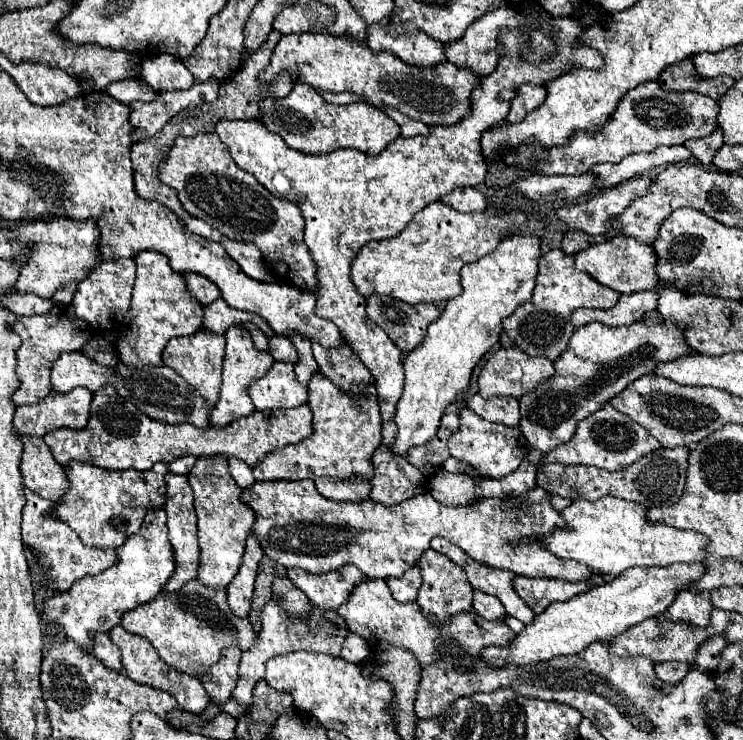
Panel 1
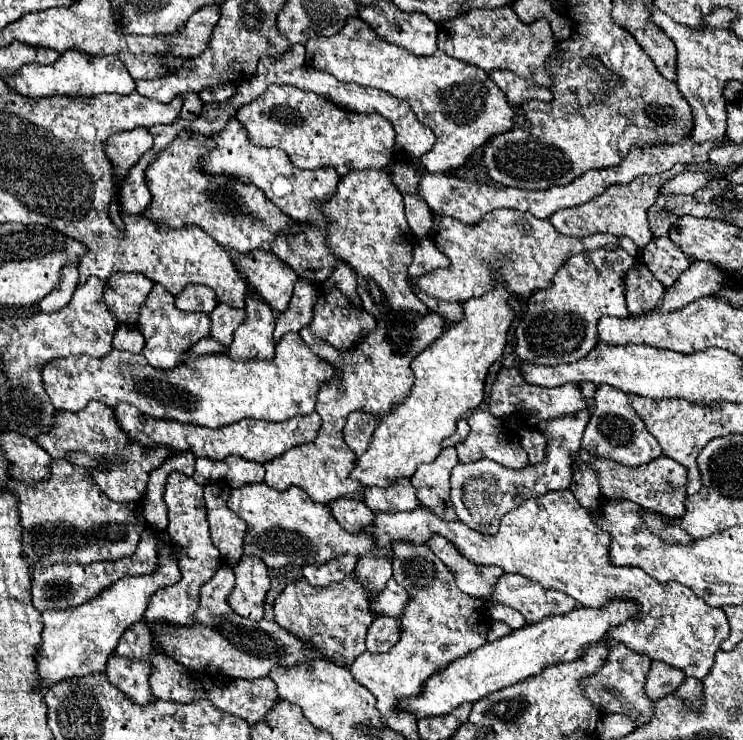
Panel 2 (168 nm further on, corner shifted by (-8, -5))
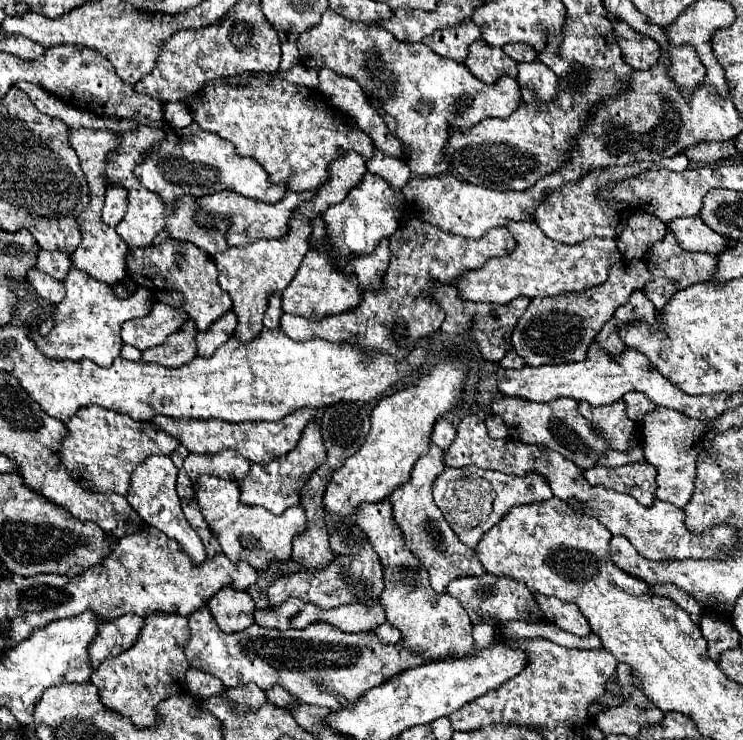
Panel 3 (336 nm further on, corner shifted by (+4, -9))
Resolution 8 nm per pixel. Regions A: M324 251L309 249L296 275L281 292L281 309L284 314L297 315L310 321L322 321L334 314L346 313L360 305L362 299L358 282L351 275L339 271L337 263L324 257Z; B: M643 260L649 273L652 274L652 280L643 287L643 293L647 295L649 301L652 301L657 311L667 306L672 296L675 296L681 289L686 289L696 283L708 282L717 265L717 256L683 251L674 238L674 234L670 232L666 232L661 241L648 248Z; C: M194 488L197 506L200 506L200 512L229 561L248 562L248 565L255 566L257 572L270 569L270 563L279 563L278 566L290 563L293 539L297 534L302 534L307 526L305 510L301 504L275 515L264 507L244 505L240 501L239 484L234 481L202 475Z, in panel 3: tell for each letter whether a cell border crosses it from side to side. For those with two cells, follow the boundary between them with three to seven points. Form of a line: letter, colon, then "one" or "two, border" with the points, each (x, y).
A: one
B: one
C: one

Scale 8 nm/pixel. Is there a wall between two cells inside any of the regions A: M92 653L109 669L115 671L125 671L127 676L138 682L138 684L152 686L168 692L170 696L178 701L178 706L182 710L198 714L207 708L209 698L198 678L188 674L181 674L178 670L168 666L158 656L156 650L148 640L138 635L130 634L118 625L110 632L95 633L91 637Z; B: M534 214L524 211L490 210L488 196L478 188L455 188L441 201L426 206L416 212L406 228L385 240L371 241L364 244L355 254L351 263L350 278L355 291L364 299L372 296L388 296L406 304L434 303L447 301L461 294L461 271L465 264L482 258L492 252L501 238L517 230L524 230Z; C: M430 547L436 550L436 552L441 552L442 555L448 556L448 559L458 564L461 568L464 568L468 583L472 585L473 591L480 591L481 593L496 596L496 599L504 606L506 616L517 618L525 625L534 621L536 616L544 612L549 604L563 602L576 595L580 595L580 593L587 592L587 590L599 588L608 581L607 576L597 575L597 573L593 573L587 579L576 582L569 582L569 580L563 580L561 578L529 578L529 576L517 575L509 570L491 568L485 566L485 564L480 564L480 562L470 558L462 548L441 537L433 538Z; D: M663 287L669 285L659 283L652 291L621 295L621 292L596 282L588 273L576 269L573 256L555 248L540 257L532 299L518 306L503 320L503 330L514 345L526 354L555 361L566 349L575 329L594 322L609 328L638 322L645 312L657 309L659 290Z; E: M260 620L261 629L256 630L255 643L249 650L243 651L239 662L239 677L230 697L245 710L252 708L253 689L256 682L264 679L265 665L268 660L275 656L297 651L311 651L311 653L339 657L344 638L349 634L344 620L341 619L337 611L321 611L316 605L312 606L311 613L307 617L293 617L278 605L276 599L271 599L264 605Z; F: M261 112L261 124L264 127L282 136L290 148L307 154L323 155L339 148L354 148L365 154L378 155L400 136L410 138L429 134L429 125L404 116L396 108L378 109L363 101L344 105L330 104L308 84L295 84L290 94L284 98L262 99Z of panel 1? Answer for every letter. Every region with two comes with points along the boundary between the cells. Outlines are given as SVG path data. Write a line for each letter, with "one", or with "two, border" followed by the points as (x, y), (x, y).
A: two, border (107, 632), (106, 634), (110, 640), (119, 649), (120, 663), (123, 670)
B: two, border (441, 201), (463, 212), (476, 212), (488, 209)
C: two, border (516, 574), (513, 578), (514, 591), (537, 614)
D: two, border (621, 295), (611, 307), (577, 308), (568, 317), (568, 321), (575, 328)
E: one
F: two, border (380, 110), (400, 128), (401, 135)

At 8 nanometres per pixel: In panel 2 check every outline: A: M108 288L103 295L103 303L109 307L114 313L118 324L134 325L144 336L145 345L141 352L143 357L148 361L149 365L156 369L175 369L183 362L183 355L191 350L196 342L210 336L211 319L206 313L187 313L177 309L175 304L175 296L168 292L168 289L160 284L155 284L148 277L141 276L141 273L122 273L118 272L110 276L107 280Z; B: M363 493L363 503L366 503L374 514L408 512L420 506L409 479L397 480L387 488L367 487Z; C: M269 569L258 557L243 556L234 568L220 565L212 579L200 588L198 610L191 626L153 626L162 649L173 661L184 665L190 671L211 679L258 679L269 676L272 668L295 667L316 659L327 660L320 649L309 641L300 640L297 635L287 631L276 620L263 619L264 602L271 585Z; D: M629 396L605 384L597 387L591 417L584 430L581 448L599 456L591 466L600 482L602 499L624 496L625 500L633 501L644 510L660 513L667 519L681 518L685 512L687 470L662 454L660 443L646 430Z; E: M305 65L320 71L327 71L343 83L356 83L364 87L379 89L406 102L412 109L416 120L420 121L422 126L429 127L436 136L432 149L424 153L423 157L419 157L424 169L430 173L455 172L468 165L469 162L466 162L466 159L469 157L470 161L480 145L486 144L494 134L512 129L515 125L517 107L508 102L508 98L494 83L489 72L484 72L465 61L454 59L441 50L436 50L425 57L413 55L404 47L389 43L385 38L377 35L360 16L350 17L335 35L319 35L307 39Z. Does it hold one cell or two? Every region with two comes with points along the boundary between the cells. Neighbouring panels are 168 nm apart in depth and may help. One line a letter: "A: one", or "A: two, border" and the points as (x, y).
A: two, border (155, 284), (141, 304), (137, 323)
B: one
C: two, border (233, 568), (235, 583), (227, 596), (227, 604), (241, 616), (251, 620), (262, 618)
D: two, border (662, 454), (643, 464), (632, 466), (609, 458), (599, 458)
E: one

